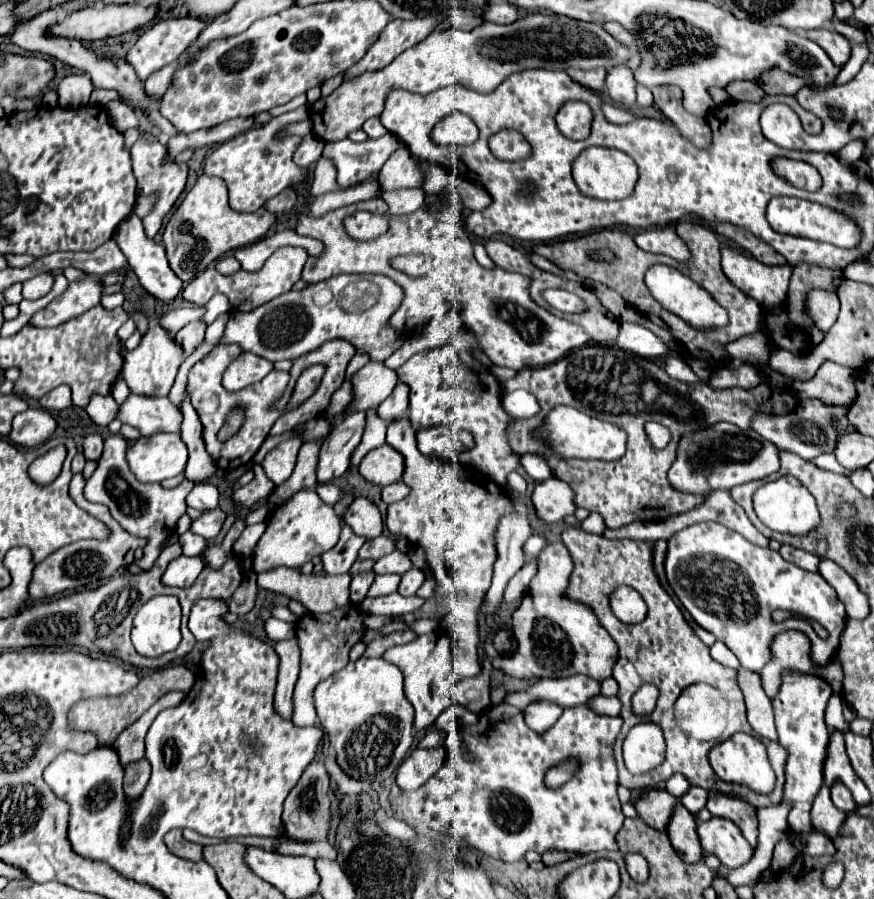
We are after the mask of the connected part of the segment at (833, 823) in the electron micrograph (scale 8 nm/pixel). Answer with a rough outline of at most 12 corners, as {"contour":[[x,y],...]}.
{"contour":[[823,784],[815,796],[811,820],[815,830],[833,838],[845,812],[833,806]]}

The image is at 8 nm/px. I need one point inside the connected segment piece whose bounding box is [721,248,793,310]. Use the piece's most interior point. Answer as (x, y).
(768, 285)

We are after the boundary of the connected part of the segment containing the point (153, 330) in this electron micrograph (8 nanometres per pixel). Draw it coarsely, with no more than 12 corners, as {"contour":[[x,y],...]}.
{"contour":[[161,326],[125,354],[133,394],[169,396],[187,354]]}

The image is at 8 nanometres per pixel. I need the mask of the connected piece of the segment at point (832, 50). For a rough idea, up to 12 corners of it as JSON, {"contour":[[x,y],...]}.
{"contour":[[821,28],[809,30],[807,38],[829,54],[835,66],[851,56],[851,42],[845,36]]}

